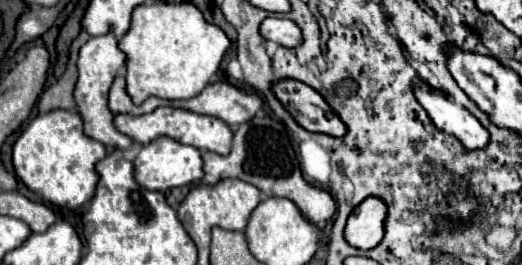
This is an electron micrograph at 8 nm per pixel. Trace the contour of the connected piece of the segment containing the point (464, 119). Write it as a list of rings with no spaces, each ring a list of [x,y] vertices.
[[[426,85],[414,87],[414,95],[418,103],[428,111],[434,125],[456,137],[466,151],[484,149],[490,141],[490,133],[480,125],[480,121],[466,111],[462,105],[456,105],[448,95],[438,95]]]

